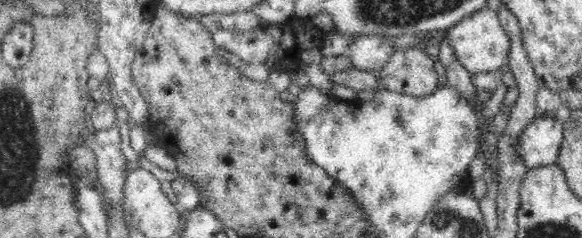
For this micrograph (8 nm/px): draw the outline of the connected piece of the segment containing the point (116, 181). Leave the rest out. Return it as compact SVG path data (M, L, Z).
M116 122L107 130L99 130L87 135L79 135L82 145L91 148L97 158L97 176L106 202L110 206L120 206L125 184L126 158L122 151L120 123Z

